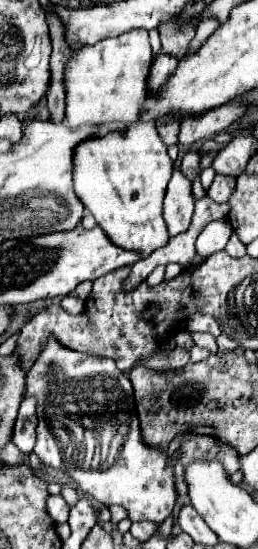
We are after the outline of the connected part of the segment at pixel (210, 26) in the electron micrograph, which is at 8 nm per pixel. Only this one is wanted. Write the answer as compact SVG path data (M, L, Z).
M206 18L200 22L198 26L198 32L196 32L196 38L192 40L192 46L190 46L190 52L194 52L196 48L200 48L200 42L204 42L216 28L220 26L220 22L216 18Z

